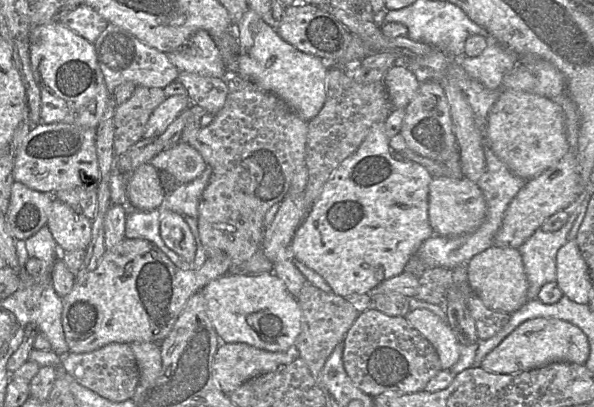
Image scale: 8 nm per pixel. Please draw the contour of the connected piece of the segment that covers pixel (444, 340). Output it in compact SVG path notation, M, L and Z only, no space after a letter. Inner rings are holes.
M427 309L410 311L405 318L432 344L438 354L441 370L450 370L459 359L460 343L448 323Z

